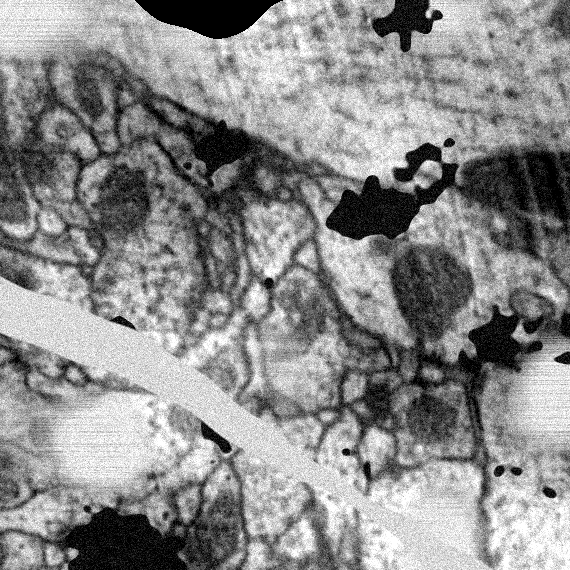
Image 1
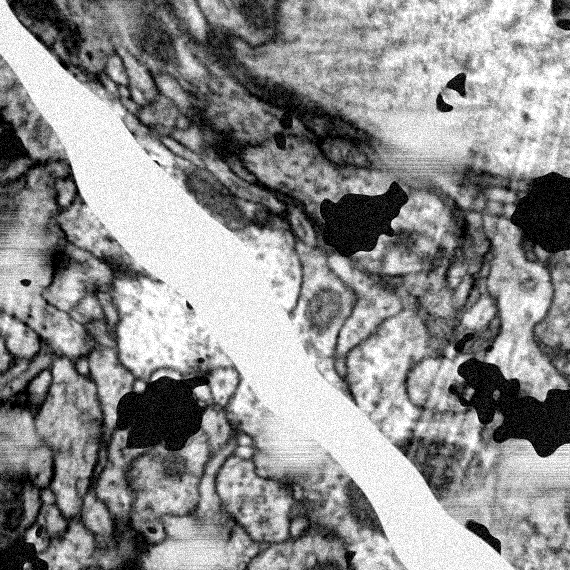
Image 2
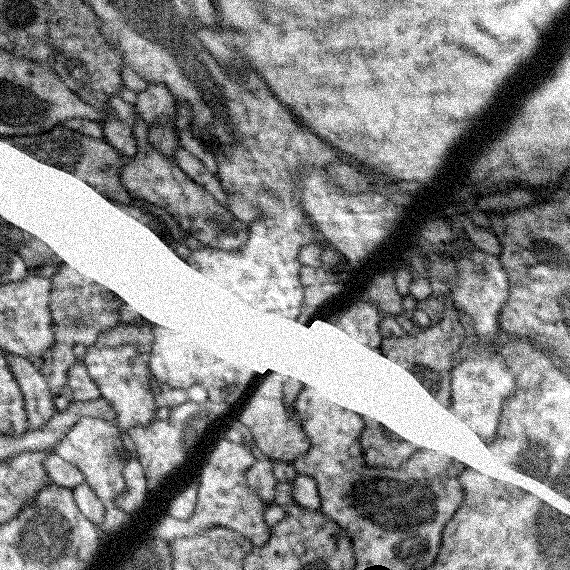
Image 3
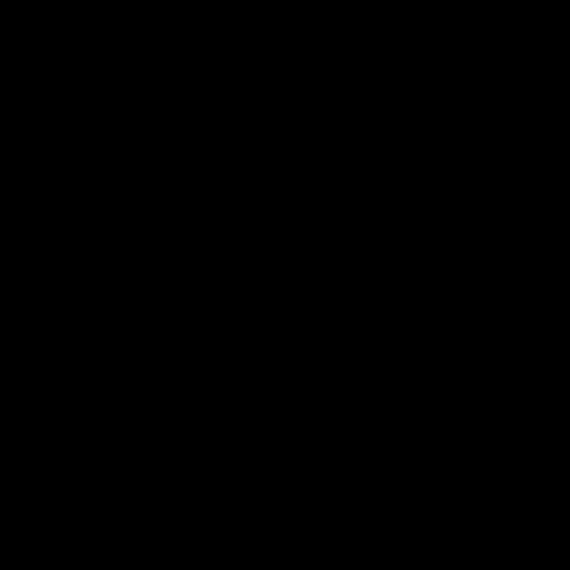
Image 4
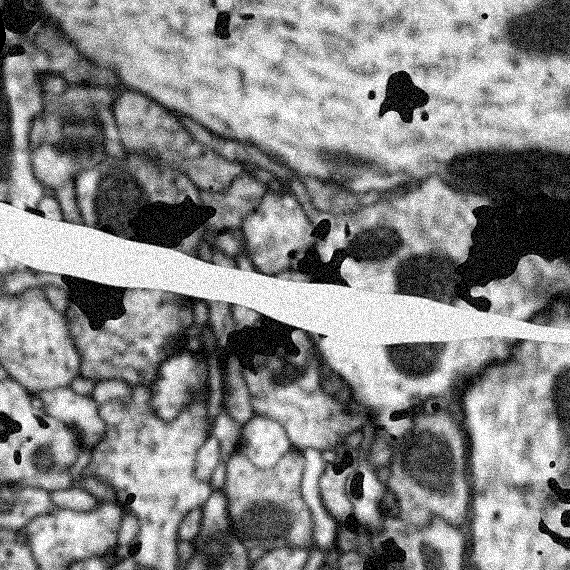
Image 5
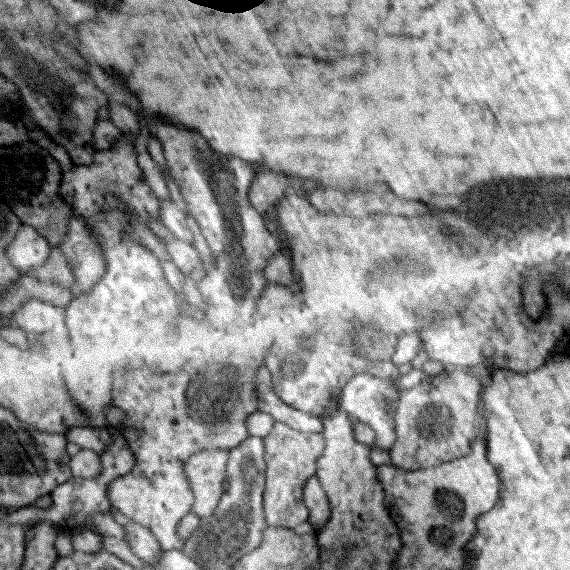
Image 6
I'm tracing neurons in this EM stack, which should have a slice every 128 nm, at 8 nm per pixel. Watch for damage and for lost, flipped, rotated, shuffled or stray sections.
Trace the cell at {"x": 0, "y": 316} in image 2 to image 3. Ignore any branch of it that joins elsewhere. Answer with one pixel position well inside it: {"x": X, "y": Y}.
{"x": 40, "y": 405}

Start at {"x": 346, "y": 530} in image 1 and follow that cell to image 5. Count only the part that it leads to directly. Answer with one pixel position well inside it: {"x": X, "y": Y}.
{"x": 332, "y": 483}

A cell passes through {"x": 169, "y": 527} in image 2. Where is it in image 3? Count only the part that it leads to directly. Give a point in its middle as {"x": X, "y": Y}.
{"x": 180, "y": 507}

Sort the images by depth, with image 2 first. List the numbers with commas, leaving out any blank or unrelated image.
2, 3, 6, 1, 5

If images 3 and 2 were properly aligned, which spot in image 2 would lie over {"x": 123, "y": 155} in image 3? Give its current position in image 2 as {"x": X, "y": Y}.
{"x": 68, "y": 197}

